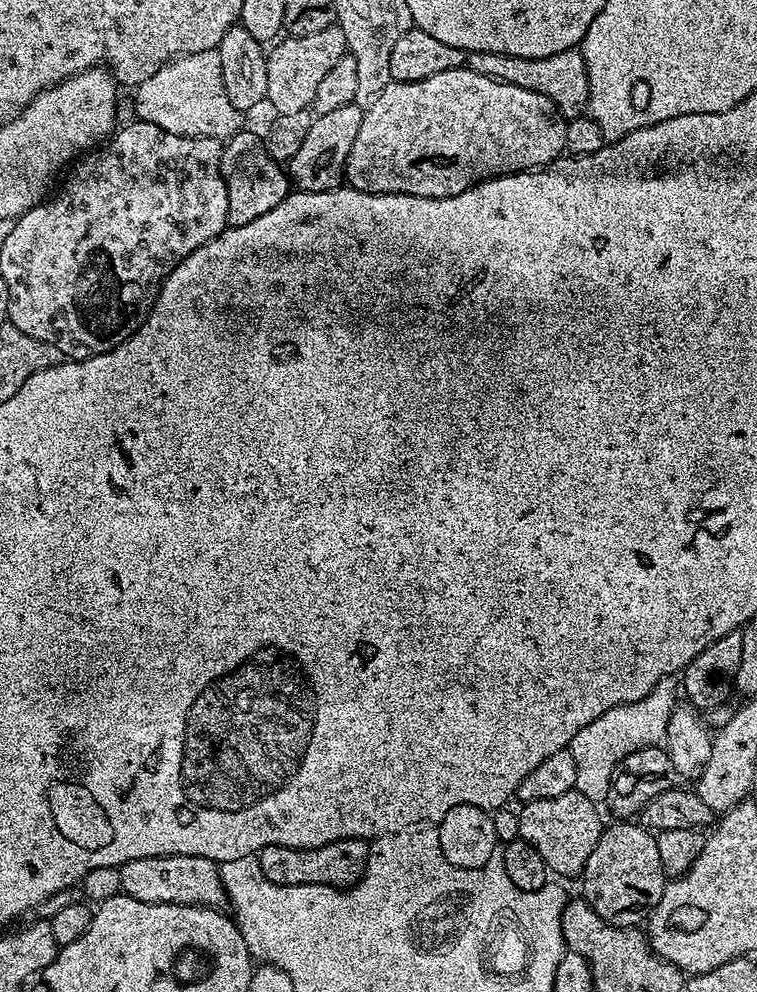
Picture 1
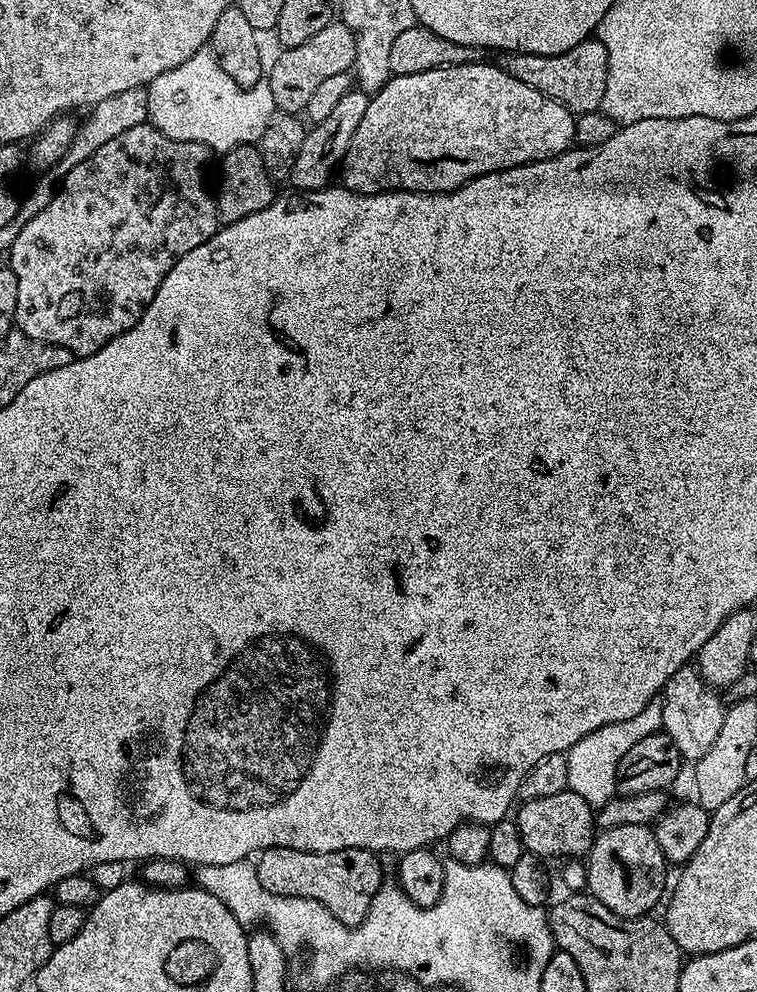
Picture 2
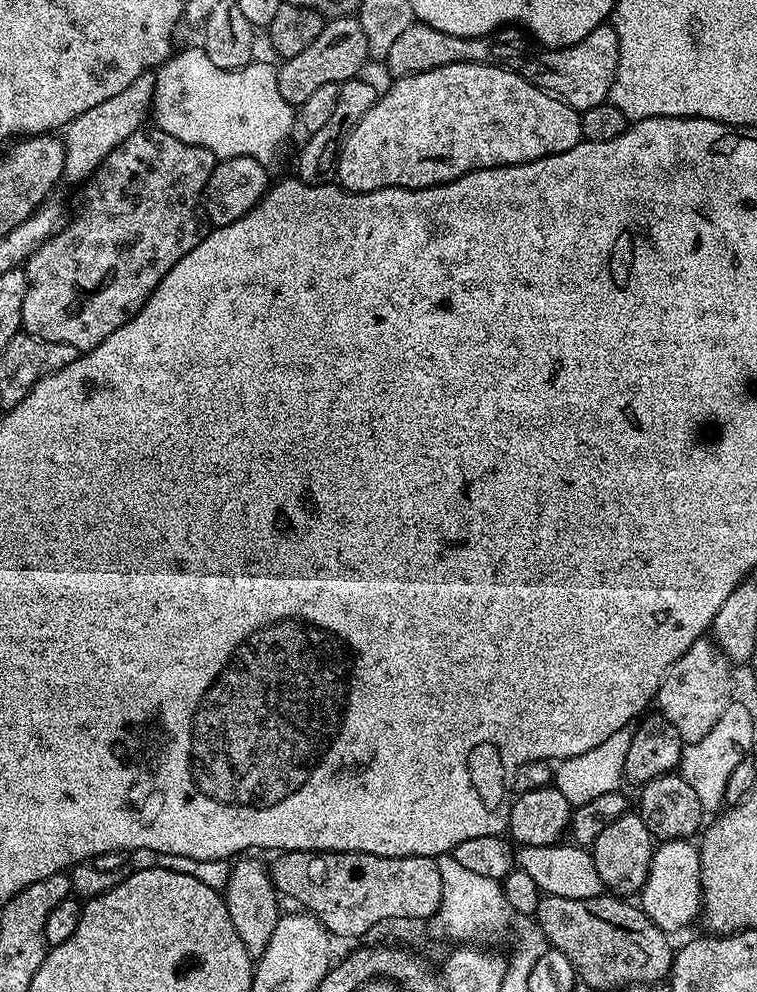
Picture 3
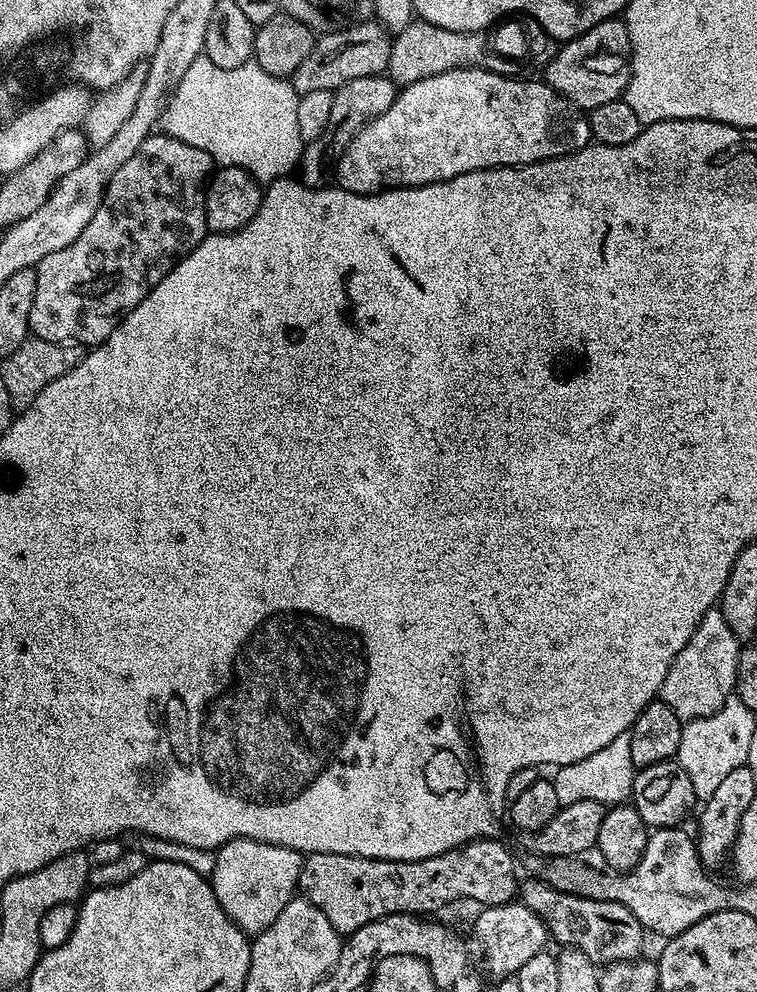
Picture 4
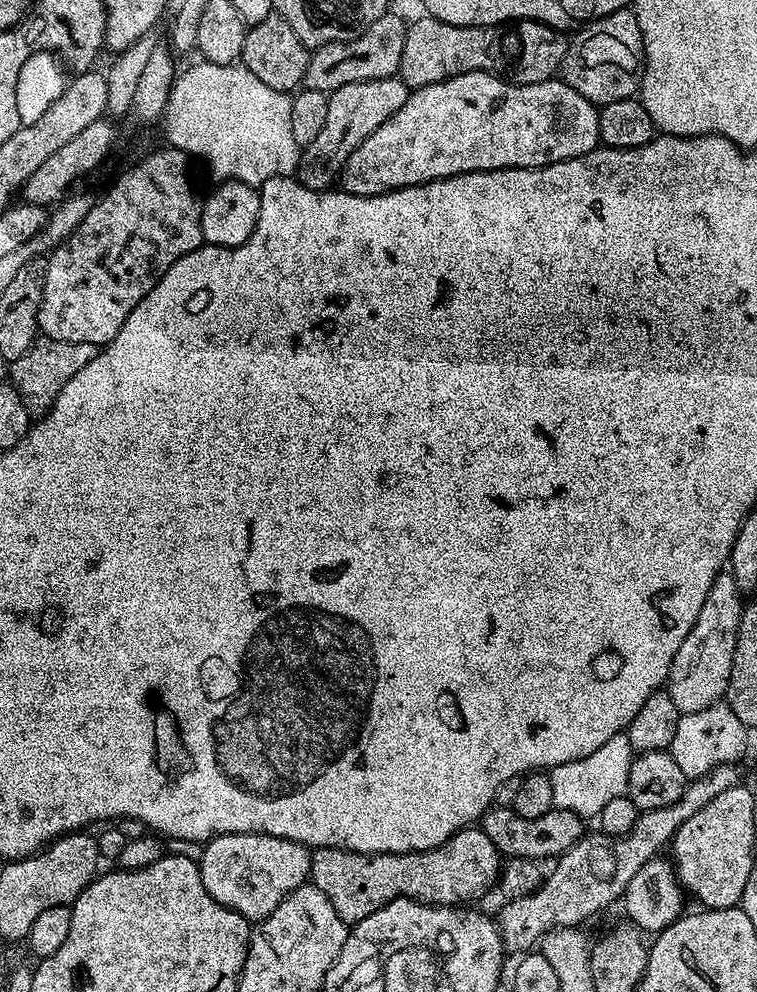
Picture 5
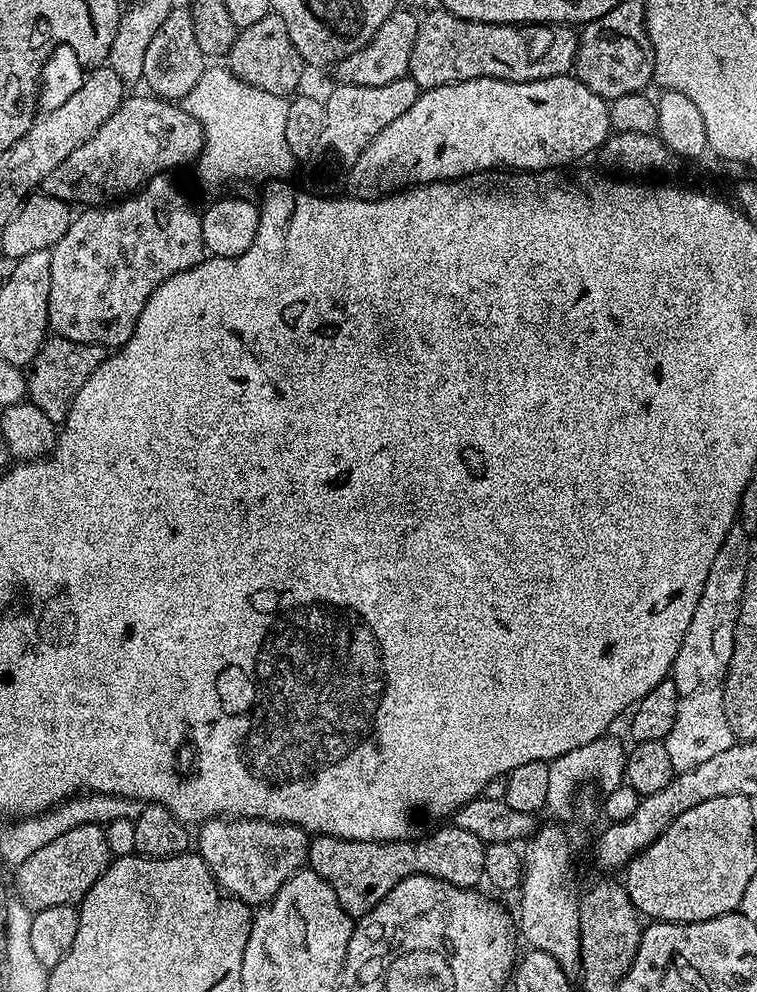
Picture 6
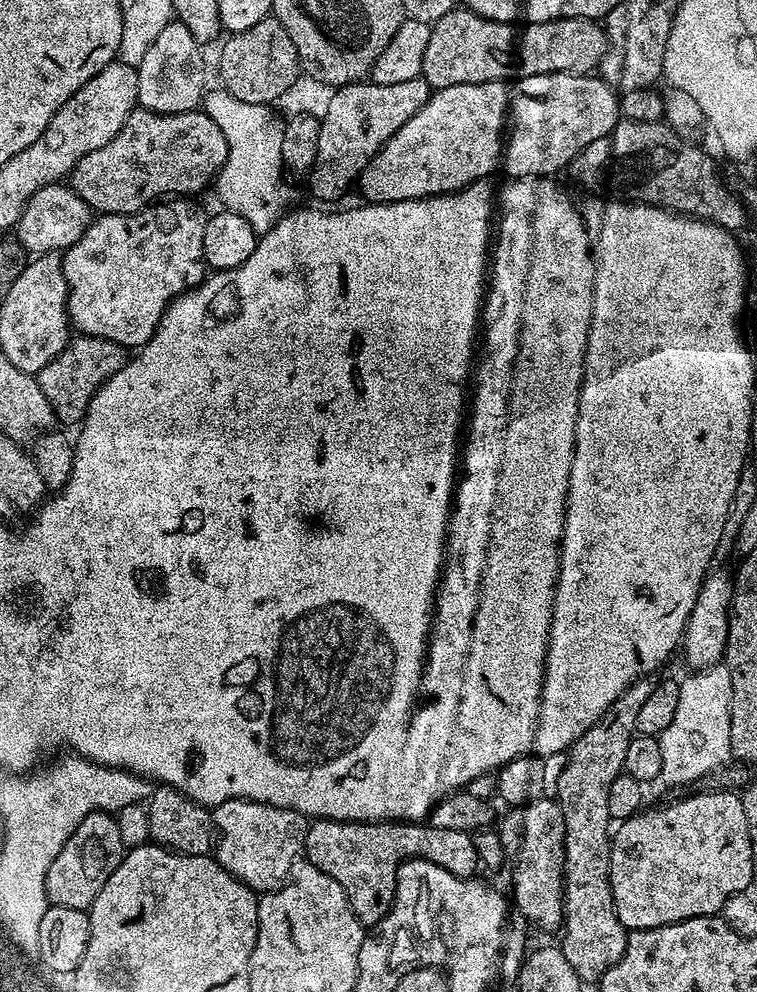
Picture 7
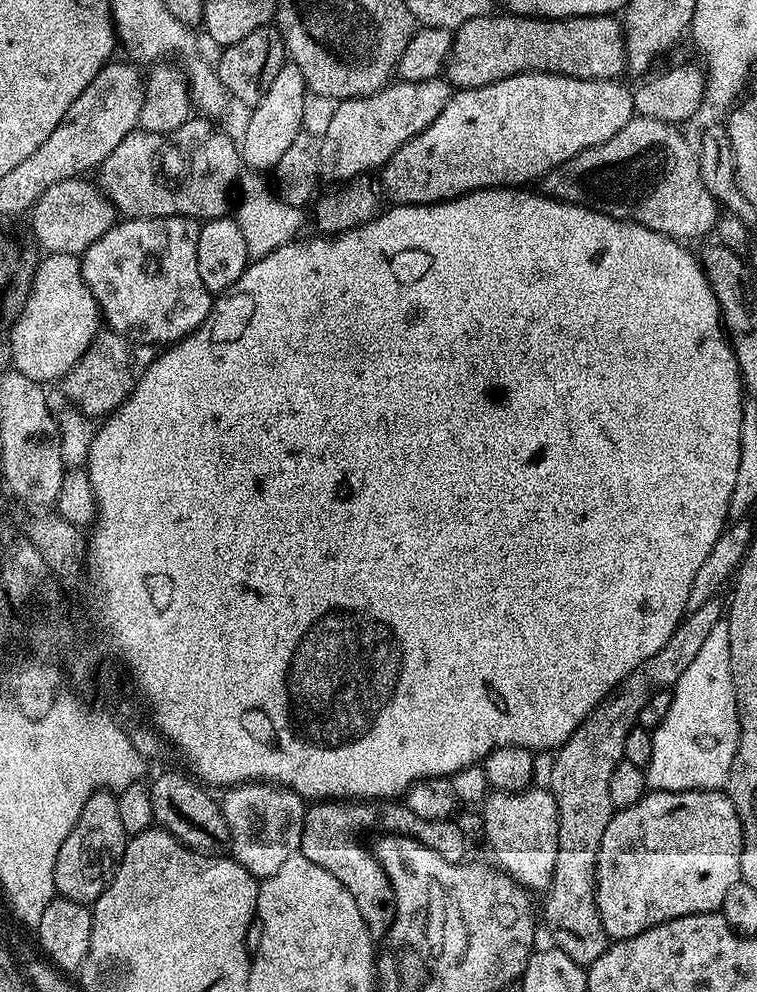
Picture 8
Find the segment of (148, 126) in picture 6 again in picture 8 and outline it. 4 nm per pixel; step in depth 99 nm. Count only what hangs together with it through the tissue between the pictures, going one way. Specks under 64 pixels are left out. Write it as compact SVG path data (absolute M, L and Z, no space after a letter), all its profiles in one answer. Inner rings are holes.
M191 118L176 130L170 133L150 133L143 130L137 130L126 134L126 138L122 138L122 142L118 142L118 147L114 149L101 162L98 175L98 187L101 192L104 193L106 199L108 199L112 205L116 208L117 213L121 217L129 220L141 220L142 218L158 218L159 216L188 216L191 220L197 222L203 222L205 220L213 220L219 216L227 216L230 212L230 200L228 204L228 195L233 195L234 189L237 187L238 181L242 175L242 159L241 149L238 147L237 141L232 141L222 129L219 128L219 123L213 122L208 118Z

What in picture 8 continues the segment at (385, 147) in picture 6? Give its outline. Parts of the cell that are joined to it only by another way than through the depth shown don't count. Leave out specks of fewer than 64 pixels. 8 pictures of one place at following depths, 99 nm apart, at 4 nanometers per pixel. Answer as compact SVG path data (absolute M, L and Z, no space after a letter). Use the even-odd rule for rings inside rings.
M523 72L520 76L511 76L494 82L490 86L461 88L453 91L442 114L438 114L438 118L434 118L434 122L430 122L430 126L426 126L426 130L422 130L422 134L410 138L410 142L406 142L384 163L382 169L384 188L393 196L396 204L442 204L446 200L456 200L460 196L465 196L468 192L476 192L479 188L528 186L531 185L528 184L531 180L539 181L562 162L574 158L574 154L614 138L614 134L618 134L618 130L622 130L622 126L626 126L626 122L631 120L633 115L631 91L627 87L624 89L616 80L579 80L573 76L554 78L551 72Z

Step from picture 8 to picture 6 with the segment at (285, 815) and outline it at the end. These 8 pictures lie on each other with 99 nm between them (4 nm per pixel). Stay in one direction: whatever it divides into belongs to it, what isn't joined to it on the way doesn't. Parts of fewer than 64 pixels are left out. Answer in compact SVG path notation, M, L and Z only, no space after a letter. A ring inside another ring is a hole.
M217 818L205 820L194 836L199 856L227 895L249 906L263 906L295 872L305 867L309 833L279 820Z

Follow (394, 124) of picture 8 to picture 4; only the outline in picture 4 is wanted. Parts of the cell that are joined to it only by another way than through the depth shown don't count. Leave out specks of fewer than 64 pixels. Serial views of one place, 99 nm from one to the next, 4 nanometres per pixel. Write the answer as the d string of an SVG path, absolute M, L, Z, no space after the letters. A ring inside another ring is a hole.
M386 74L354 78L354 82L346 82L332 93L334 103L330 109L330 119L326 122L326 130L322 130L319 138L307 141L300 154L298 176L309 186L320 186L325 183L324 175L339 160L340 155L350 146L350 142L363 130L370 121L378 118L378 114L386 114L394 102L398 85Z

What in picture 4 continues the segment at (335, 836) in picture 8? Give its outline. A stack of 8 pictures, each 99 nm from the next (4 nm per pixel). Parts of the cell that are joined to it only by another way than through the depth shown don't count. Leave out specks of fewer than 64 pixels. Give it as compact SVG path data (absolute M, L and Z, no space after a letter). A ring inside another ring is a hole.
M481 838L425 860L371 860L350 854L309 852L300 871L298 892L303 899L318 906L318 910L326 914L330 926L334 926L341 937L347 938L375 920L405 914L436 914L432 912L455 900L477 900L480 906L510 903L518 896L518 877L516 860L500 838Z

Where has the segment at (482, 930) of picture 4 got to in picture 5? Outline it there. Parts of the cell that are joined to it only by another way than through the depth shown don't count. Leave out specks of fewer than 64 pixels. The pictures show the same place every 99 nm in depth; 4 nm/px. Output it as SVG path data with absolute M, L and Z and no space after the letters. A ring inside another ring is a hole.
M723 764L715 767L714 770L707 772L696 779L691 779L684 787L683 794L670 806L659 807L658 810L650 810L640 812L637 815L634 826L625 835L610 836L601 832L587 833L582 839L574 844L570 850L566 851L553 863L552 872L548 872L542 881L542 885L529 896L518 897L507 900L502 904L499 914L496 914L497 928L501 932L505 947L509 950L533 949L540 939L551 930L556 928L573 928L579 927L582 921L592 917L612 902L616 903L623 897L625 890L630 884L630 880L634 878L638 870L646 864L646 862L655 859L664 846L667 847L682 822L692 818L694 814L698 814L706 803L712 802L714 798L722 794L723 791L733 788L740 782L738 776L737 765Z

